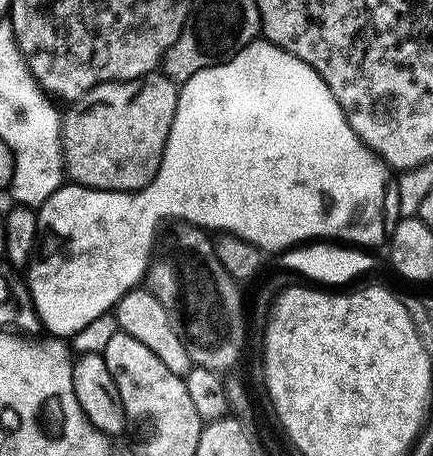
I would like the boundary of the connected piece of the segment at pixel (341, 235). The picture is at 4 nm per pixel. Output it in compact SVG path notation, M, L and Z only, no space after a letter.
M256 38L228 62L200 70L180 85L176 118L172 122L172 130L168 134L164 158L160 162L160 170L156 174L156 178L152 178L152 182L148 182L148 186L144 186L139 192L105 192L66 182L37 209L40 251L33 263L29 265L28 283L30 297L38 311L41 327L47 328L54 338L73 338L77 332L84 330L84 326L88 326L88 322L96 322L96 318L107 315L118 300L124 298L124 294L128 294L133 288L139 287L143 283L150 267L150 261L156 252L154 239L158 236L158 227L165 220L183 220L181 223L186 226L209 230L214 234L238 236L241 240L246 240L262 249L266 254L270 254L270 252L278 254L283 250L305 245L307 242L345 242L350 246L385 245L388 240L386 212L393 218L399 215L397 186L392 182L392 176L390 180L390 175L392 172L386 161L380 159L354 133L346 117L346 111L338 105L332 90L328 90L328 86L320 78L320 74L316 74L316 70L312 70L312 66L308 66L308 62L300 62L300 58L288 54L282 48L271 44L269 40Z

